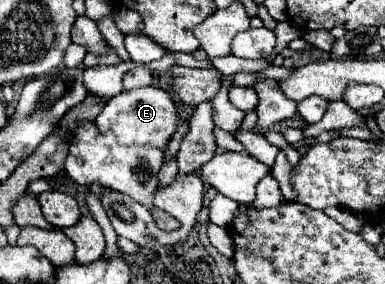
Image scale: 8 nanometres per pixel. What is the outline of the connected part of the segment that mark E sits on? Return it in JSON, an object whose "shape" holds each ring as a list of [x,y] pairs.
{"shape":[[[153,86],[127,90],[127,92],[113,96],[95,120],[95,124],[101,132],[111,130],[119,138],[121,144],[141,144],[141,146],[153,144],[159,148],[165,148],[169,144],[179,122],[181,122],[181,116],[177,112],[177,106],[171,100],[169,92],[165,92],[161,88],[153,88]]]}

